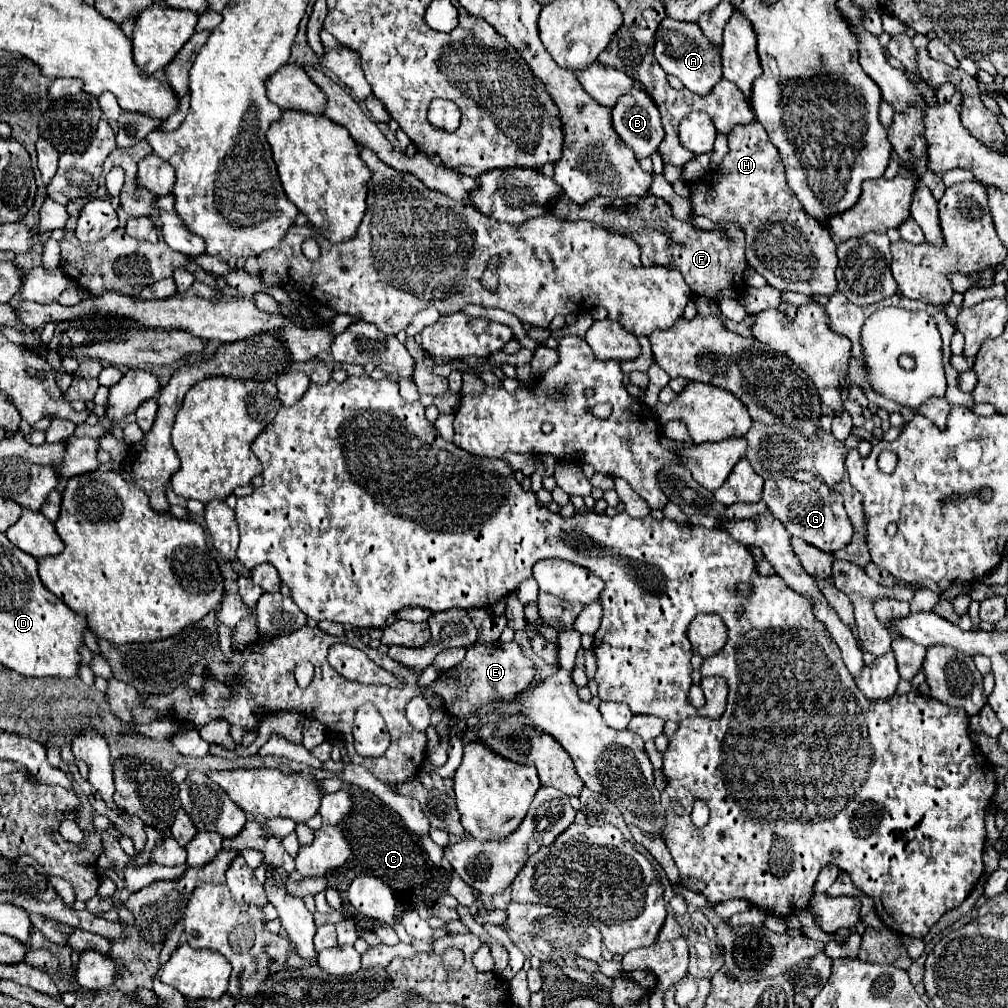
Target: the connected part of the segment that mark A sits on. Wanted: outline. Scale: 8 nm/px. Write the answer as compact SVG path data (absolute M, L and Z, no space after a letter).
M667 17L667 21L661 23L661 29L657 29L655 57L657 63L665 69L665 73L675 75L689 91L697 95L709 95L717 81L723 77L719 47L713 45L703 33L693 31L697 31L697 23L685 23Z

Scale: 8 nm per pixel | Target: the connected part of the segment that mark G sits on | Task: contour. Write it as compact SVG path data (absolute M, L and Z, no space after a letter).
M769 479L763 487L763 501L767 503L769 511L785 525L791 537L799 537L825 553L833 553L843 549L855 533L845 513L843 497L833 491L835 489L827 487L819 479L809 483L799 483L795 479Z

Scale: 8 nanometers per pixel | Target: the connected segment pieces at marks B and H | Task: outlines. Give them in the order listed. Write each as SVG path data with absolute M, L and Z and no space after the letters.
M635 83L631 91L619 97L611 111L613 127L627 147L631 147L639 159L657 151L663 141L661 117L653 99Z
M753 121L753 123L737 125L731 129L729 153L725 155L721 167L715 173L711 173L711 179L691 185L691 201L693 201L695 215L705 216L714 223L722 223L722 220L737 223L745 231L747 263L759 275L763 275L769 285L781 291L797 291L803 295L827 295L829 297L837 291L837 279L835 279L837 245L833 243L829 231L823 229L819 221L813 221L813 217L805 213L795 193L787 187L785 167L781 163L781 157L775 145L769 141L761 123Z

